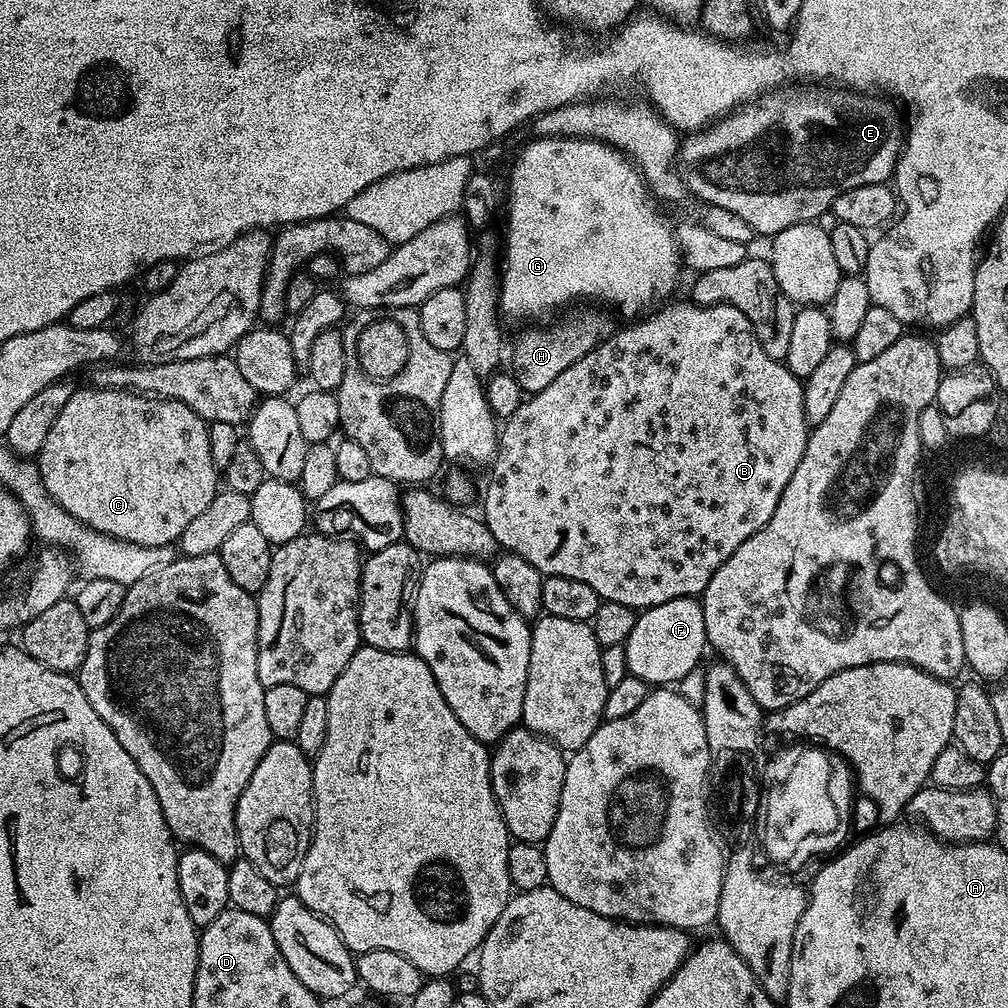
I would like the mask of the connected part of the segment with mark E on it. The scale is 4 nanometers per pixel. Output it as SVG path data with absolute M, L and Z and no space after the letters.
M788 86L783 90L765 92L763 96L757 96L756 99L749 100L747 104L733 108L728 115L719 117L711 126L702 128L699 132L685 135L679 145L680 177L684 179L684 184L693 197L697 196L698 199L704 200L705 205L722 206L722 210L730 210L733 214L738 214L738 218L750 222L753 233L760 235L761 232L765 238L777 236L779 232L795 224L819 221L821 214L831 209L838 194L842 194L848 188L866 186L867 184L883 184L893 179L896 171L896 160L900 157L902 147L902 120L901 117L900 120L896 117L895 110L887 103L891 104L879 95L861 94L856 90L841 90L836 86Z

